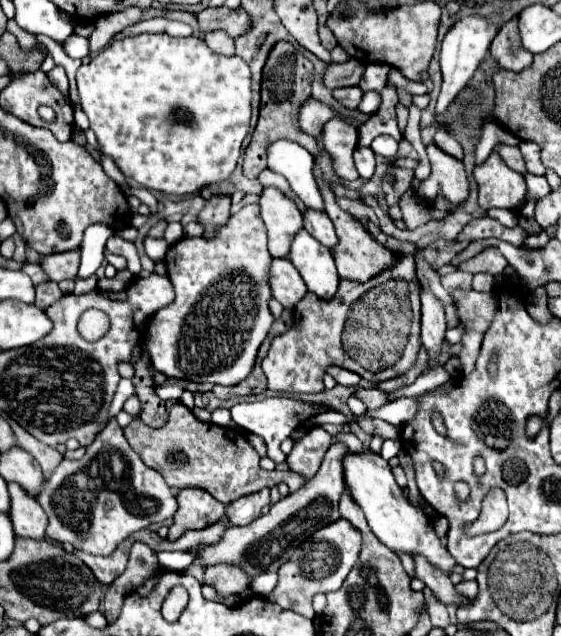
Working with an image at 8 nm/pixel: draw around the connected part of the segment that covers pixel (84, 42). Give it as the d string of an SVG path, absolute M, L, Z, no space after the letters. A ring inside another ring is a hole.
M72 34L63 43L62 46L67 55L73 59L85 58L89 54L89 40L79 36L79 34Z

